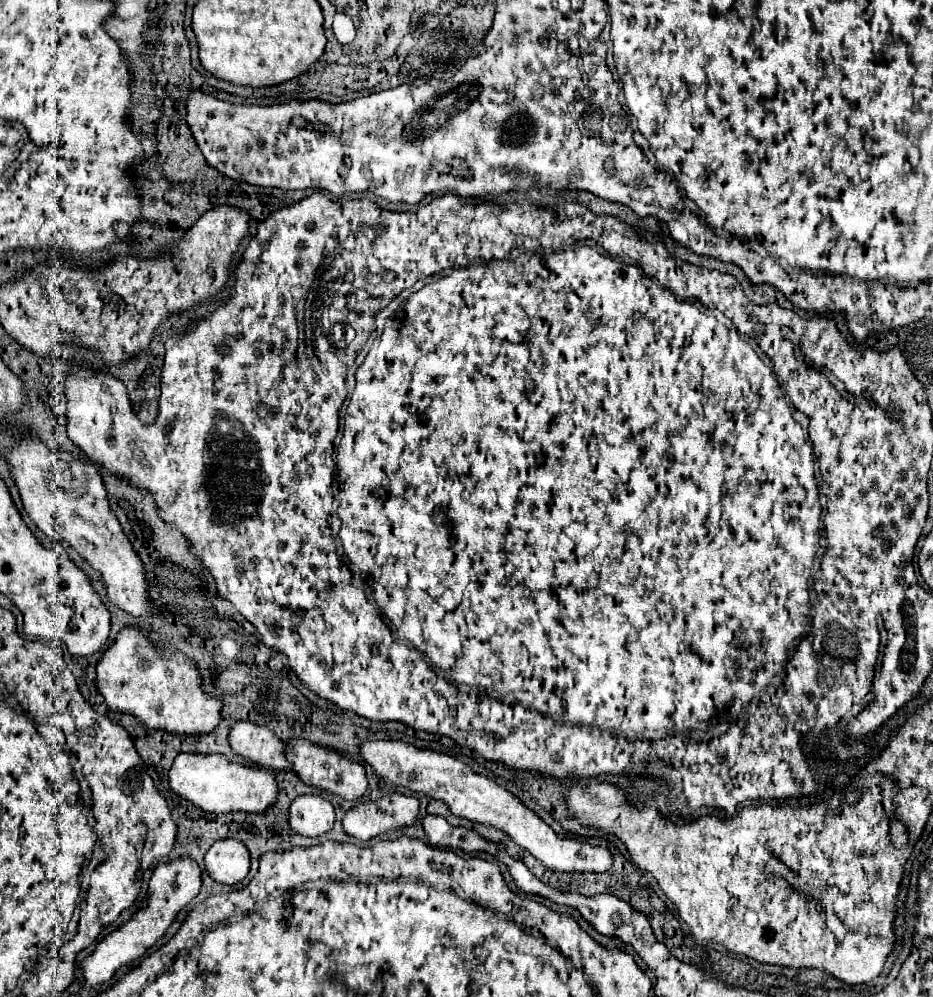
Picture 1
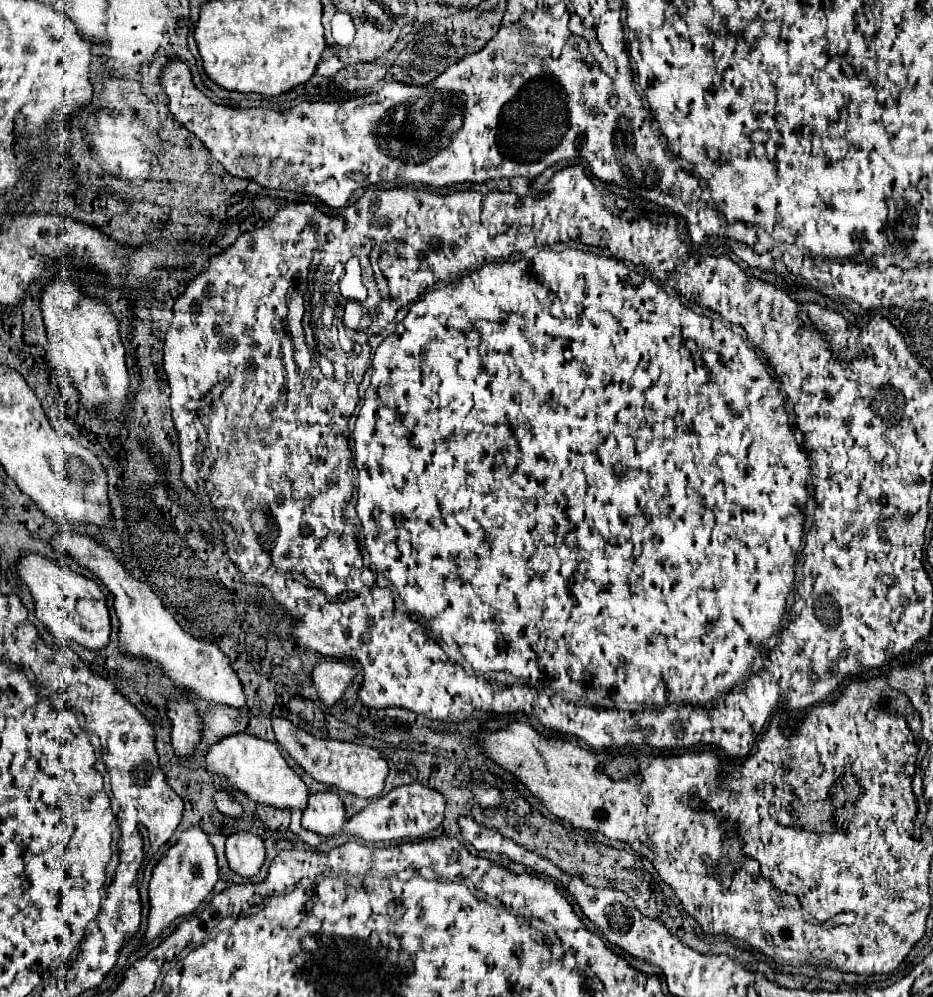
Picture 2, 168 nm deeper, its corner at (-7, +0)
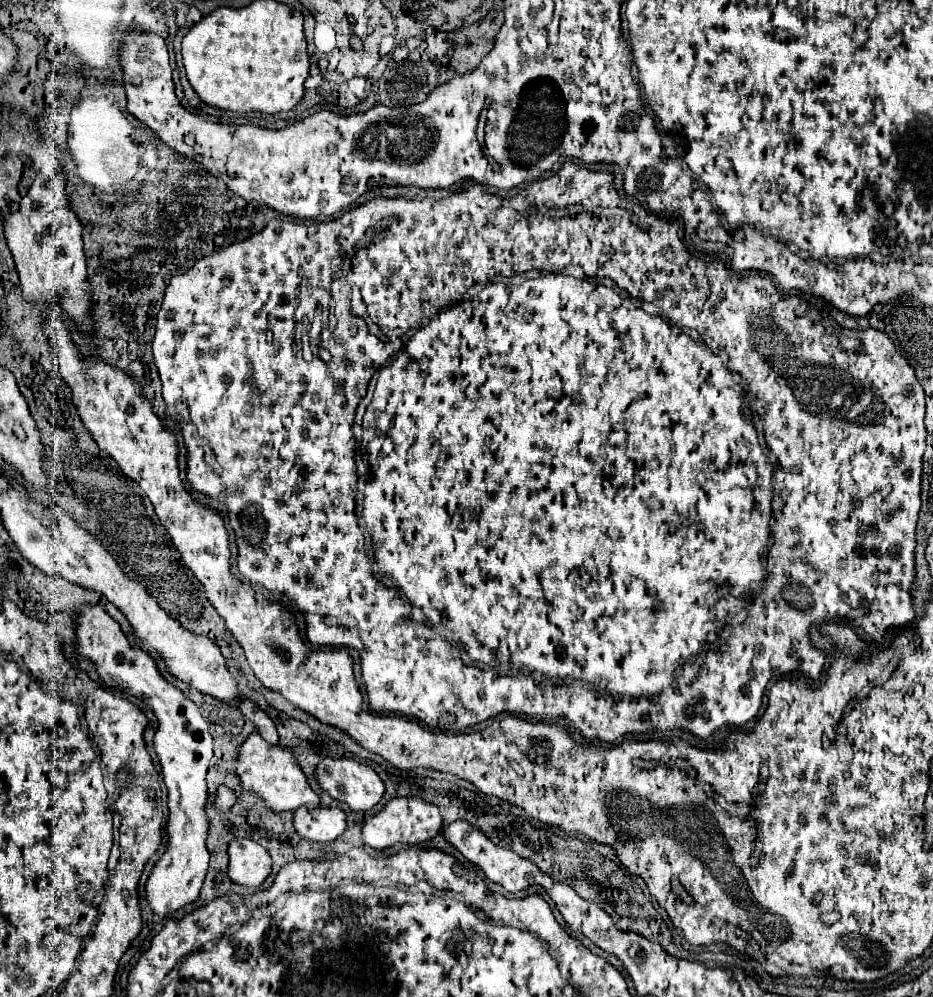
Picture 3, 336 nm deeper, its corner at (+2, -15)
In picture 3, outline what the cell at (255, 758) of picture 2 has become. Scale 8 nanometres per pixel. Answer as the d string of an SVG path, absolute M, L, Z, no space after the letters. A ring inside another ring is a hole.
M258 730L252 732L248 736L248 740L240 746L238 760L236 760L236 772L238 772L242 786L246 790L252 790L260 798L264 798L268 808L272 808L276 812L296 810L300 806L306 806L312 810L312 808L318 808L318 804L320 804L320 796L310 786L306 774L302 772L302 768L298 764L296 754L282 744L276 744L276 746L266 744L266 740L262 740Z

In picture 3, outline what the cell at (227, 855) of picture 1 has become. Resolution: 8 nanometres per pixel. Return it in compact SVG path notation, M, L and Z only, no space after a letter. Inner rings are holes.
M234 838L228 846L228 874L242 886L262 886L272 870L272 858L266 848L248 838Z

